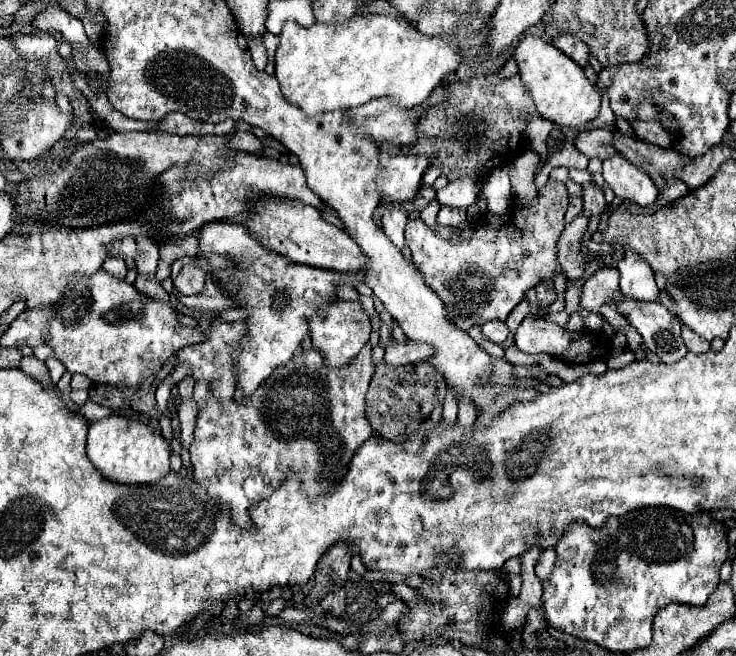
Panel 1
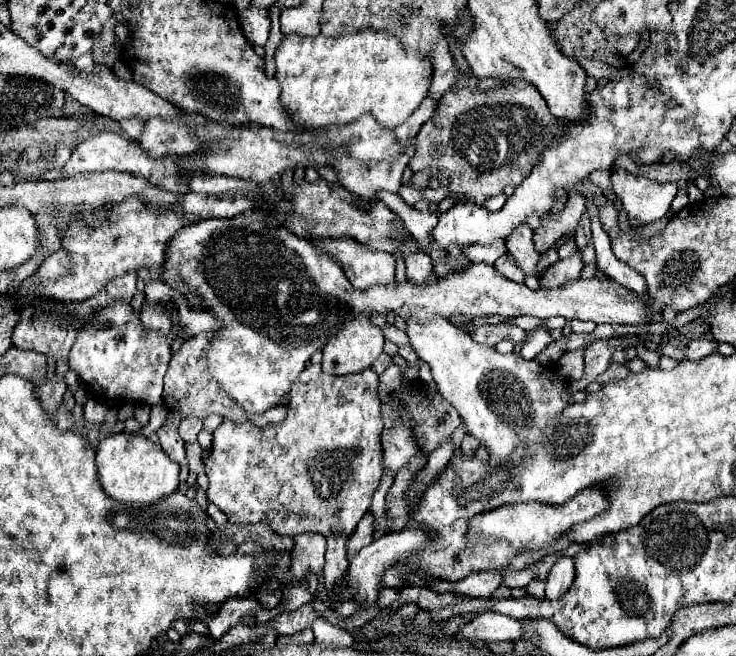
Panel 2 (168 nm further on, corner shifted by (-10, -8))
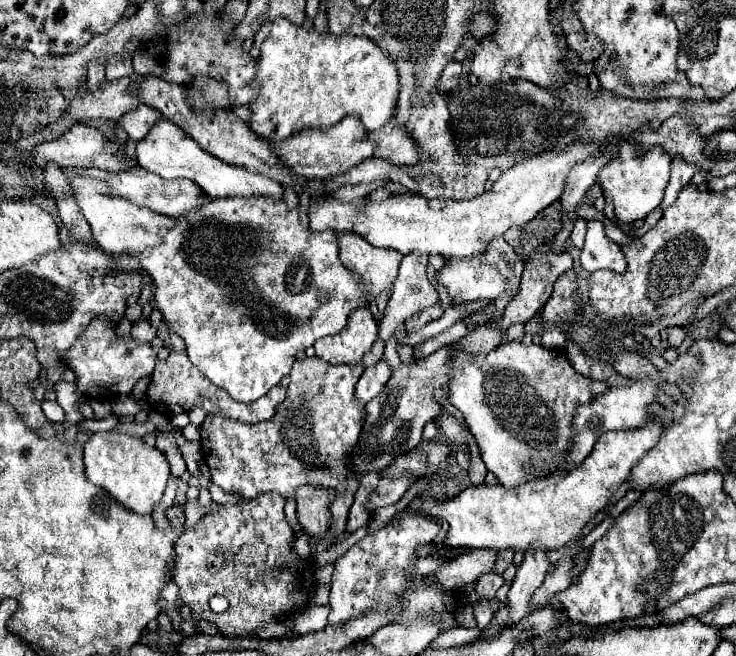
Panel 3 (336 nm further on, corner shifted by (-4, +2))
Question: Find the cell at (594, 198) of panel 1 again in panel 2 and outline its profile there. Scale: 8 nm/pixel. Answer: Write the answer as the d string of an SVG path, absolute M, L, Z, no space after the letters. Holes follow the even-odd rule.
M608 201L604 207L600 207L600 223L602 223L604 231L610 231L612 227L616 227L616 223L618 223L618 211L616 211L614 203Z

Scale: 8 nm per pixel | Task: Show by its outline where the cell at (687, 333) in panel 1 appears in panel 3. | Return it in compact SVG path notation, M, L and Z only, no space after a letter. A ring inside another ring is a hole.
M668 327L666 335L668 335L670 347L680 347L682 341L686 339L686 329L684 327Z

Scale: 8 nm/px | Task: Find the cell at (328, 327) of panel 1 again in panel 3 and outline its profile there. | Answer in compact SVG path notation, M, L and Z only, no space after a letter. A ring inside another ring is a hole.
M360 307L348 317L348 323L340 333L318 339L314 343L314 349L320 359L332 365L338 363L356 365L372 349L376 337L378 337L376 319L372 317L368 307Z

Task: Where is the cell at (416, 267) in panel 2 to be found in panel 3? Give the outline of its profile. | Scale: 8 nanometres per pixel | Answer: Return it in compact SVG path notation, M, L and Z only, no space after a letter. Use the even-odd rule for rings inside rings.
M410 253L410 255L406 255L402 259L398 279L394 283L390 301L388 301L386 311L384 311L384 317L382 317L380 325L378 325L378 339L382 343L388 343L394 337L394 331L398 327L402 327L404 321L410 319L416 311L422 311L422 309L432 307L432 305L438 303L438 293L436 293L436 289L432 287L432 283L426 277L426 263L428 263L428 255L424 255L424 253Z

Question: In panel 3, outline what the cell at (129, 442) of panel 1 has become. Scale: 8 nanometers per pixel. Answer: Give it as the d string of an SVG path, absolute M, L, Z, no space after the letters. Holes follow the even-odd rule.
M118 431L94 433L84 445L84 465L86 479L90 483L102 487L122 507L140 515L150 515L160 505L170 477L168 461L156 447L150 447L142 439L122 435Z

